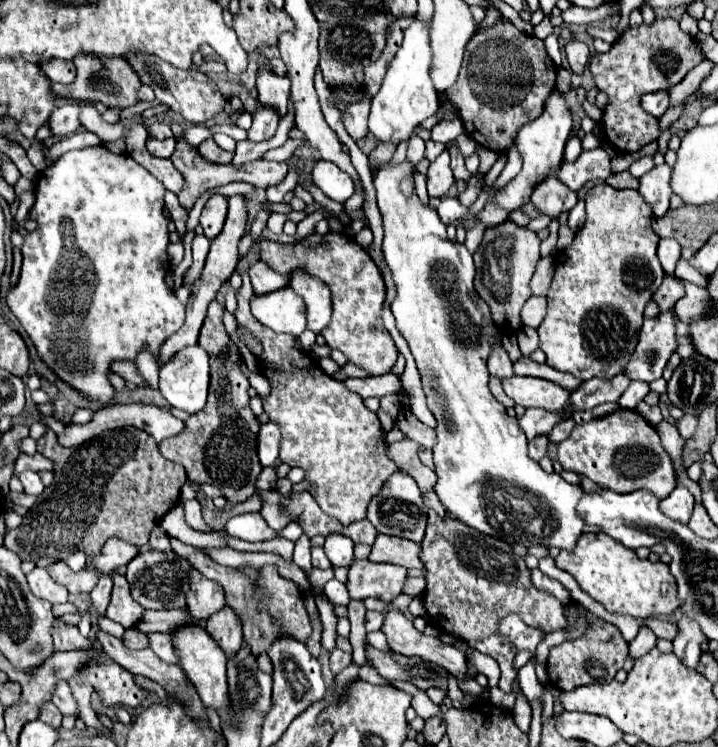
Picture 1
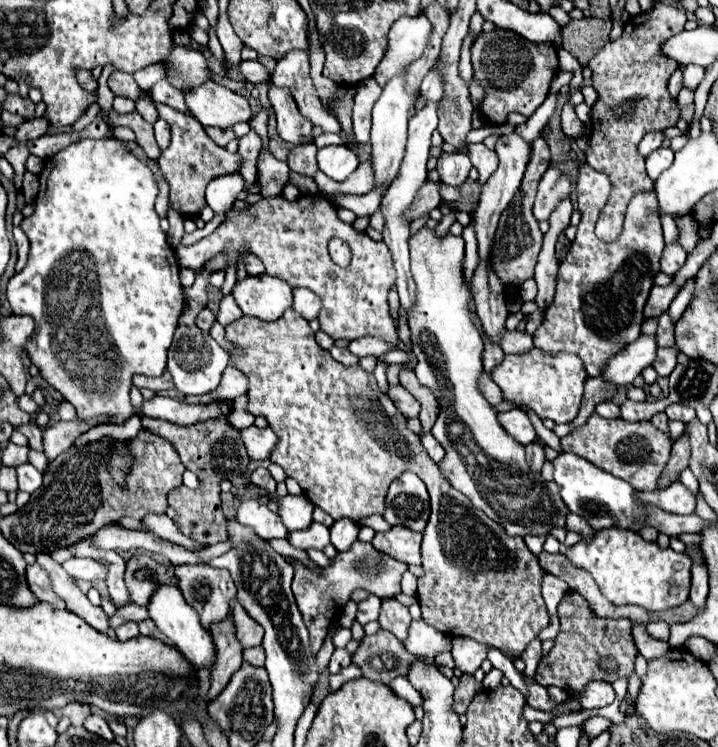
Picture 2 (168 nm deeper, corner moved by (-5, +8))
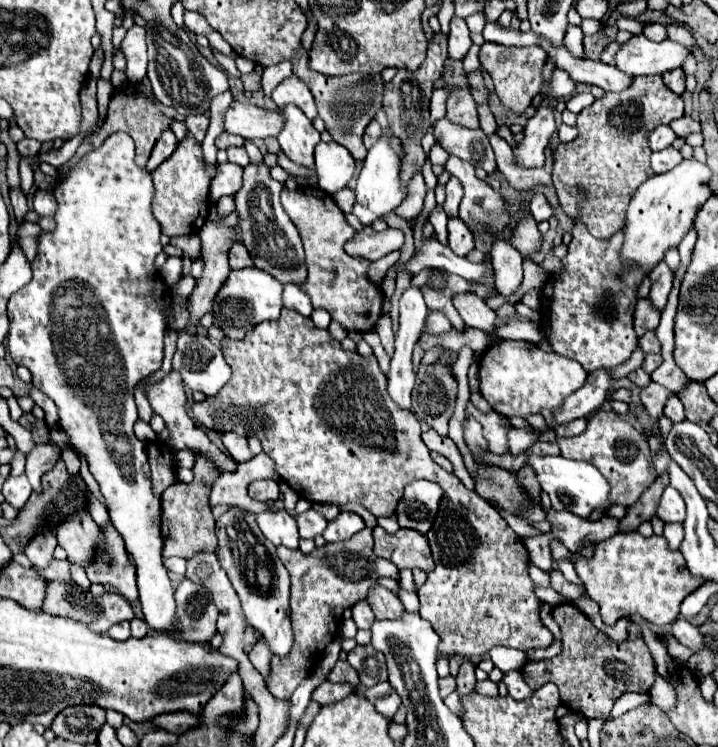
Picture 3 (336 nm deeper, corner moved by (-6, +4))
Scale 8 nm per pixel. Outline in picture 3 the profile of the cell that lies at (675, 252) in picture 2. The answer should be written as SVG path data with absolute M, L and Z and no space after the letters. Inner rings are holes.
M662 262L660 266L656 266L652 272L650 272L650 294L648 294L648 300L652 300L652 306L656 310L664 310L666 302L668 302L668 294L672 290L672 272L670 268Z

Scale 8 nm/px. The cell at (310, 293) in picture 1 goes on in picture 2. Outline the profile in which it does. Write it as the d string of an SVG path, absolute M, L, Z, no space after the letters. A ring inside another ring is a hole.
M295 288L293 290L293 310L299 312L305 320L315 320L319 316L321 300L309 288Z

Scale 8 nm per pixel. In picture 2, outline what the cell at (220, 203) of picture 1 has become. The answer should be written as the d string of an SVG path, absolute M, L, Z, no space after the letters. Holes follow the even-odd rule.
M227 174L211 180L207 186L207 204L215 214L229 212L243 190L243 178L241 174Z

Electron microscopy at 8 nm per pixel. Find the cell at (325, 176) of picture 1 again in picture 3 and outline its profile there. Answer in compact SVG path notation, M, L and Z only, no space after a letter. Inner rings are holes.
M320 142L316 146L316 172L318 172L318 186L324 192L338 192L342 190L352 174L354 174L354 158L352 154L336 144L336 142Z

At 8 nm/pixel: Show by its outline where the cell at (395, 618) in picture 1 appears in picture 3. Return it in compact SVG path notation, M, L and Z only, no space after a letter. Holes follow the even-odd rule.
M376 584L376 588L372 588L372 592L368 592L366 600L368 600L376 620L384 620L384 618L394 620L400 616L400 612L404 612L400 598L394 592L382 588L380 584Z

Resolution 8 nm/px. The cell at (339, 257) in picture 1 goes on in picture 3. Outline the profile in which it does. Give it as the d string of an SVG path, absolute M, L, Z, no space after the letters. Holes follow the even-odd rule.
M300 186L296 190L284 188L280 198L286 214L296 224L302 236L308 264L308 280L302 284L302 288L310 296L312 306L326 308L332 320L340 322L346 330L352 332L372 330L382 314L382 292L366 276L370 260L352 258L342 250L344 242L352 238L356 230L348 226L342 210L336 206L332 196L320 188L310 186ZM326 258L330 258L330 262L326 262Z

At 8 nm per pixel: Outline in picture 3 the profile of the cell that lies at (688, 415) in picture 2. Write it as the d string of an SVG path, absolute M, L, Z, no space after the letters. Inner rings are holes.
M670 394L666 404L664 404L664 414L672 420L672 422L682 422L686 416L684 416L684 408L682 408L682 402L676 394Z

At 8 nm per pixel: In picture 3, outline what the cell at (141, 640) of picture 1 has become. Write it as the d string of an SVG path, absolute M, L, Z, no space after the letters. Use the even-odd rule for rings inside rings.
M120 622L108 630L108 636L114 640L128 640L130 638L130 622Z

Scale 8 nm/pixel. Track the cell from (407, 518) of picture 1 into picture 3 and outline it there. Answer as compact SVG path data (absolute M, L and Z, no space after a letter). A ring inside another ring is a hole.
M428 480L410 482L396 508L400 526L426 534L432 528L440 500L442 488L438 484Z

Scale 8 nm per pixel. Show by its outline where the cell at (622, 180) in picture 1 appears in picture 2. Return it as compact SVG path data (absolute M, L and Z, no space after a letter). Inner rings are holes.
M657 2L649 12L629 18L621 38L607 42L589 60L593 88L599 92L599 100L591 108L593 132L585 158L591 168L605 172L613 182L611 198L601 210L595 230L603 242L615 242L619 238L619 232L623 230L623 214L631 196L653 188L653 180L645 172L645 158L637 152L639 140L649 132L675 126L679 120L677 102L667 94L667 80L679 64L663 56L663 44L667 38L683 32L685 22L687 18L683 10Z

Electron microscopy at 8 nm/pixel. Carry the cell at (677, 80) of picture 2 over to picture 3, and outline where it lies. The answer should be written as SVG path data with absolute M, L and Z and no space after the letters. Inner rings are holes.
M676 68L672 72L664 72L662 80L676 94L682 94L686 90L686 86L684 86L684 70L680 70L680 68Z

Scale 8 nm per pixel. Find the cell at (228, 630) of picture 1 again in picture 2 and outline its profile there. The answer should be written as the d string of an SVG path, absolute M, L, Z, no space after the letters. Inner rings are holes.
M231 616L221 620L219 624L211 624L209 630L213 634L213 642L217 648L217 660L215 668L211 670L211 688L209 688L209 698L213 700L227 686L227 680L231 680L233 672L241 666L243 646L235 636L235 622L231 620Z

